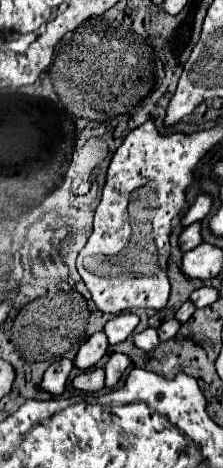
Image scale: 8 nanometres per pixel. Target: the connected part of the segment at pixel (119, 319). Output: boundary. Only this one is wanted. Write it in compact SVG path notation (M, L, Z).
M123 313L123 315L117 315L113 317L107 325L105 325L105 333L109 337L109 343L115 345L115 343L121 343L125 341L127 337L131 337L133 329L139 325L139 317L133 315L133 313Z

